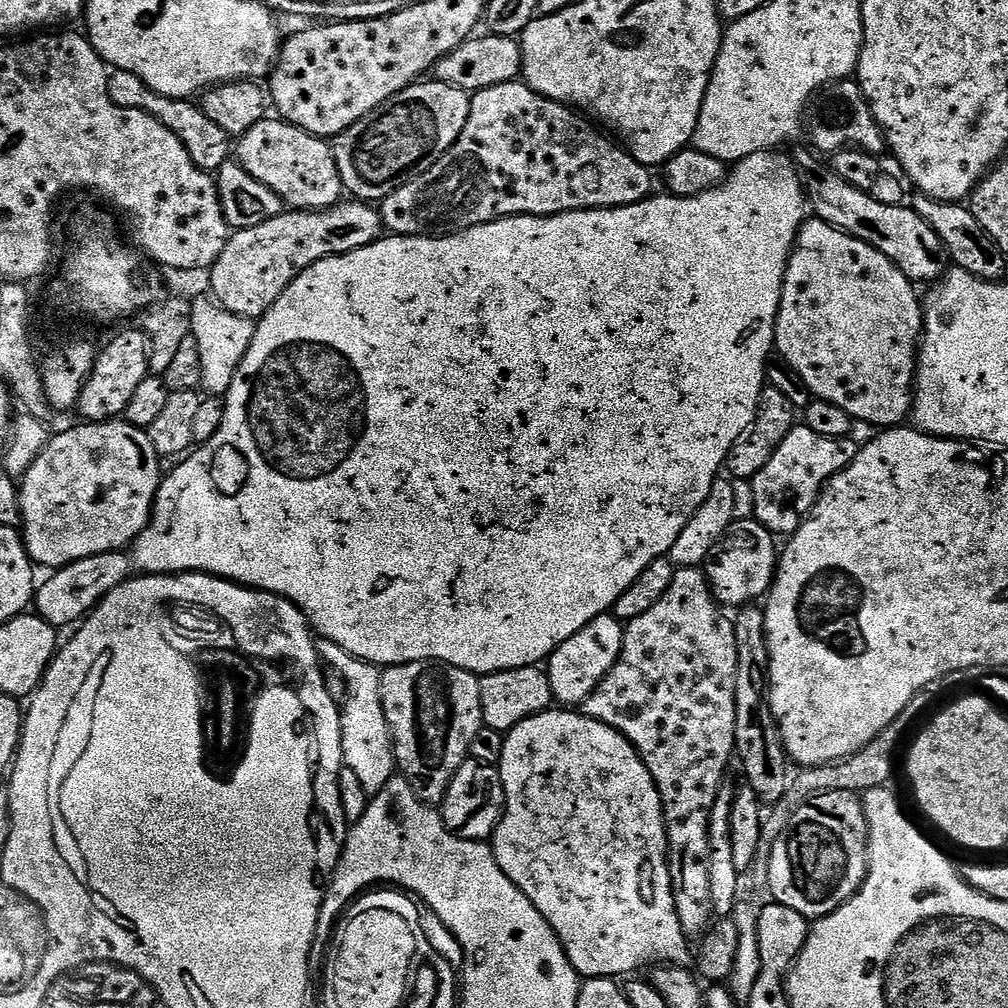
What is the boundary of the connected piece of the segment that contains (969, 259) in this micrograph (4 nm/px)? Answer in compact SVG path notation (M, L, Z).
M919 194L913 197L913 200L911 197L910 206L932 227L934 234L942 238L942 242L948 247L951 263L955 267L974 274L980 280L996 282L1003 277L1000 275L1004 272L1006 257L1002 254L1002 250L998 250L994 238L990 238L990 234L986 234L986 230L978 226L978 218L974 218L971 207L960 202L951 204Z

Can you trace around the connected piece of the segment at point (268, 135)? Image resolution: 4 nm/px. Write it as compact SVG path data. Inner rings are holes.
M266 118L258 126L250 126L235 141L234 156L246 171L258 178L262 186L270 186L292 210L318 212L341 203L346 189L327 139L311 136L306 130L289 124L283 118Z

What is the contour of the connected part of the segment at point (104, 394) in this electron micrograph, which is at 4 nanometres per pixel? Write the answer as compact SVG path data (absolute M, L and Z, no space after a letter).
M139 327L128 328L120 332L105 348L99 349L96 365L84 383L80 395L78 412L88 422L114 420L123 417L126 406L130 406L130 398L138 390L138 382L150 375L148 370L148 337Z

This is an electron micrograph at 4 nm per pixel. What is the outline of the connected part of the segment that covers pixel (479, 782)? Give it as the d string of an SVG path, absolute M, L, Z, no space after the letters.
M467 759L454 774L438 808L444 820L446 830L450 830L463 840L487 841L496 831L496 823L504 813L504 787L497 765L483 764L474 759Z

